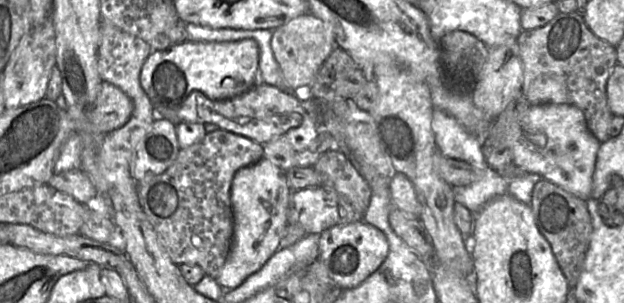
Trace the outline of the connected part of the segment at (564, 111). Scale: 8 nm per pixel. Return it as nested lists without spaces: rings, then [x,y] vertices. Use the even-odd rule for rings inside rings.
[[[571,104],[529,105],[510,121],[509,147],[513,164],[526,173],[543,177],[567,192],[588,200],[600,142],[587,126],[583,111]]]

